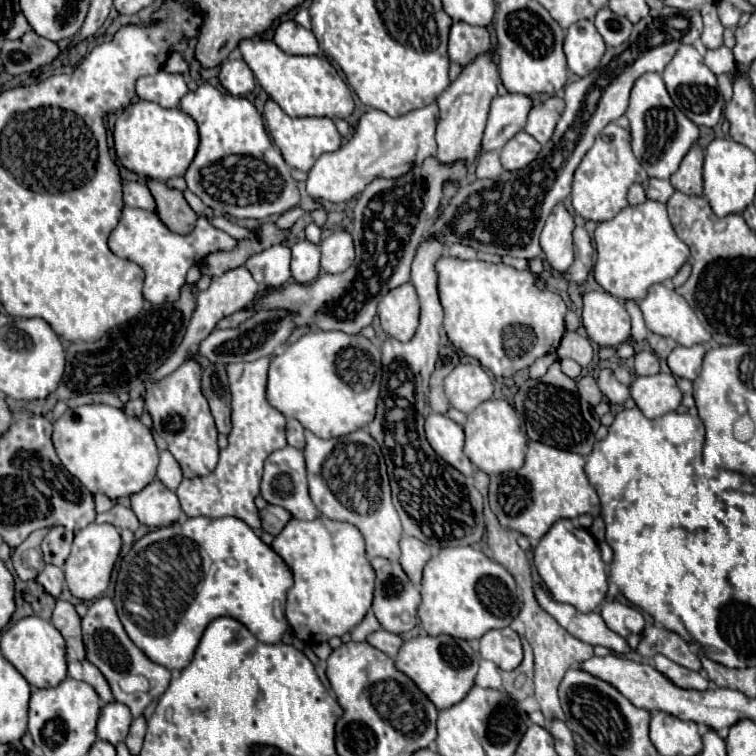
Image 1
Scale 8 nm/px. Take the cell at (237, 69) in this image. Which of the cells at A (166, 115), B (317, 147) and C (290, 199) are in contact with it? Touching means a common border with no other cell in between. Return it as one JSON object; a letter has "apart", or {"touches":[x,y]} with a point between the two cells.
{"A":"apart","B":"apart","C":{"touches":[233,94]}}

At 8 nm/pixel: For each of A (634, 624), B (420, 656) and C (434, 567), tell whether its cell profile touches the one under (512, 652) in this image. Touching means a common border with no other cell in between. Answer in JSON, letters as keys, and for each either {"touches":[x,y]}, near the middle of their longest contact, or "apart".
{"A":"apart","B":{"touches":[479,654]},"C":{"touches":[492,629]}}

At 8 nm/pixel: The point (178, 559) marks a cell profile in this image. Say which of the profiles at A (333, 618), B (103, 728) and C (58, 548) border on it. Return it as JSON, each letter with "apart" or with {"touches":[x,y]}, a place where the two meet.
{"A":{"touches":[290,570]},"B":"apart","C":"apart"}

